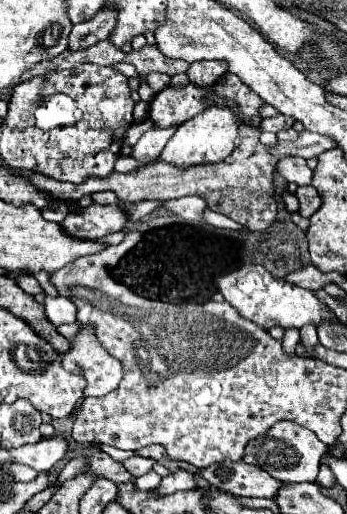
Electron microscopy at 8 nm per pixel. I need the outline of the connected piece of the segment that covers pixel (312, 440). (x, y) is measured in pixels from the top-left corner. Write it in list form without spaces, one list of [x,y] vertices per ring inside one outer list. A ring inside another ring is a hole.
[[[280,421],[276,423],[268,433],[256,437],[246,445],[246,455],[244,461],[258,465],[270,477],[278,479],[280,483],[302,483],[302,481],[316,481],[318,475],[318,465],[328,447],[320,443],[318,437],[310,431],[304,429],[292,421]]]

